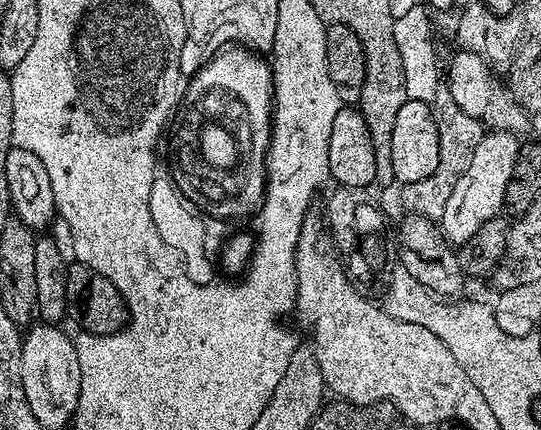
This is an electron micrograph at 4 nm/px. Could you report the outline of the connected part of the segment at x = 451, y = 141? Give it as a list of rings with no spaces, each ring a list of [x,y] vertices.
[[[438,89],[431,104],[435,125],[437,126],[437,164],[435,173],[423,177],[423,181],[406,183],[400,188],[408,210],[414,215],[422,215],[434,221],[443,217],[443,209],[447,209],[447,200],[451,198],[451,189],[455,189],[455,181],[463,177],[467,165],[471,165],[471,153],[475,153],[475,145],[487,134],[486,128],[475,117],[463,113],[459,105],[451,97],[447,89]]]

